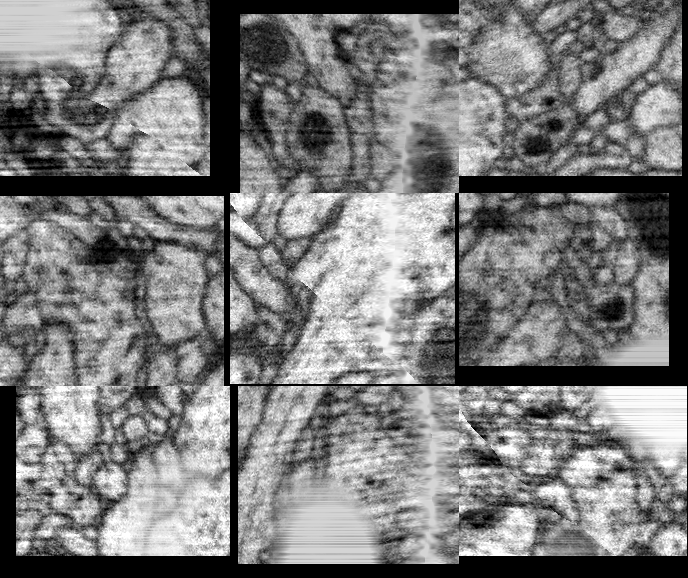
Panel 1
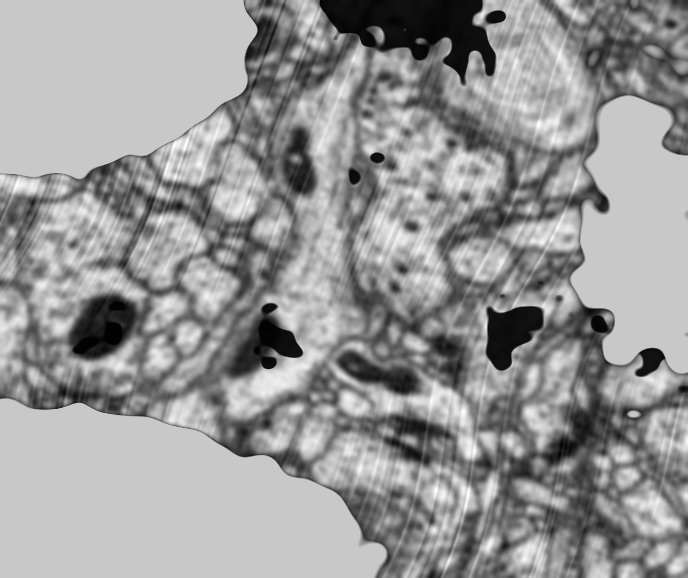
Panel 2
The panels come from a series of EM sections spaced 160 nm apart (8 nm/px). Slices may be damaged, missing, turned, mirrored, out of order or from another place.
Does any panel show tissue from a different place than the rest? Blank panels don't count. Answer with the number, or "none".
none

